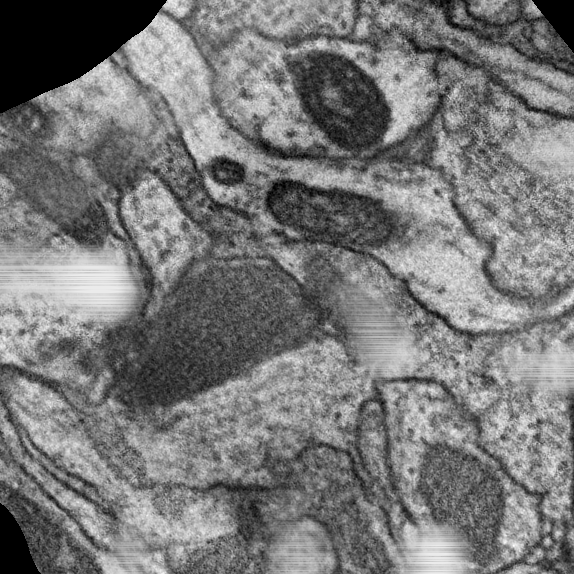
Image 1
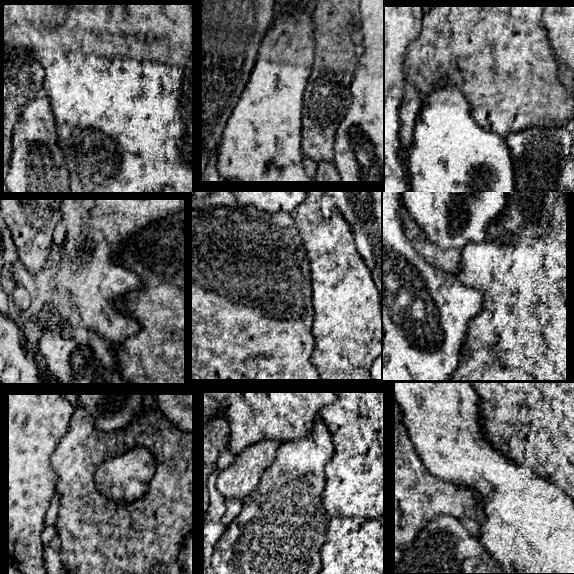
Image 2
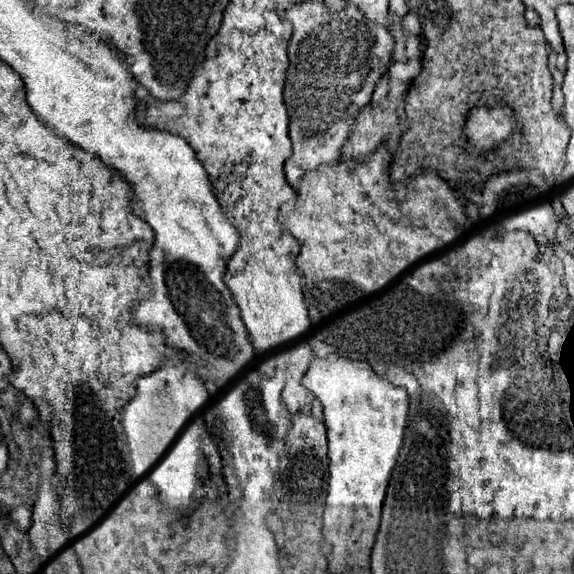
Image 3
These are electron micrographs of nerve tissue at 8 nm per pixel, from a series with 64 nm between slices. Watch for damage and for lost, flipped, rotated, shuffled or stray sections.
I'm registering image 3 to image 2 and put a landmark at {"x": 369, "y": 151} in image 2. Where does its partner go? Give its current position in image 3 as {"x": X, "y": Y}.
{"x": 256, "y": 423}

